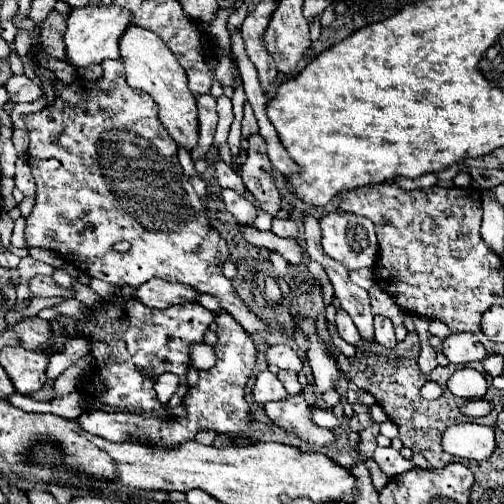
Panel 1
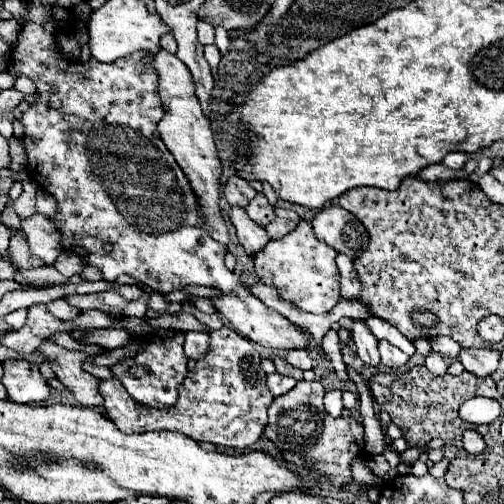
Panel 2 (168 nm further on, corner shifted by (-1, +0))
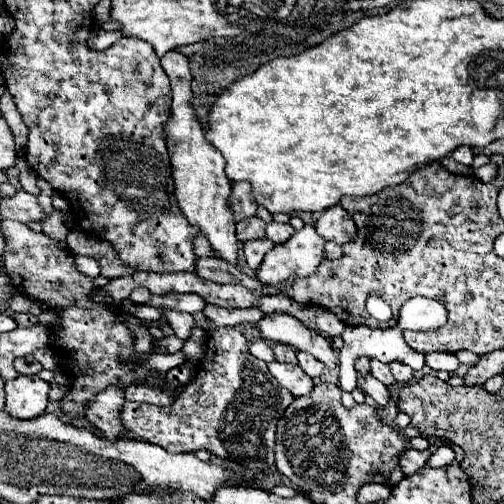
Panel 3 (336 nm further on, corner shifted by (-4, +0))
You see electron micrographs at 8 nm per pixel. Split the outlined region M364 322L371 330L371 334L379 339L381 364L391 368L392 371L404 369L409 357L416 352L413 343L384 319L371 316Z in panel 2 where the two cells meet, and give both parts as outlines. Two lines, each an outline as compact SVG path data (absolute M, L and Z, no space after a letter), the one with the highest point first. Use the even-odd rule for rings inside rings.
M376 316L368 317L364 320L368 328L371 330L371 334L379 340L385 340L386 342L398 347L398 350L404 351L408 357L415 354L416 349L412 342L409 342L408 338L402 335L398 329L389 325L384 319L380 319Z
M379 340L378 349L382 365L391 368L392 371L404 369L409 359L404 351L398 350L398 347L385 340Z

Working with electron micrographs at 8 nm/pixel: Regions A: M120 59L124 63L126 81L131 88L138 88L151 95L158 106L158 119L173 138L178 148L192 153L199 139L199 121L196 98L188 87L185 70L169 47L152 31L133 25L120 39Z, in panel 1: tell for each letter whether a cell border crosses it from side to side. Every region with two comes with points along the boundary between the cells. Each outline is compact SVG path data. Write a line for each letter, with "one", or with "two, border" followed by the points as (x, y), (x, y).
A: one

